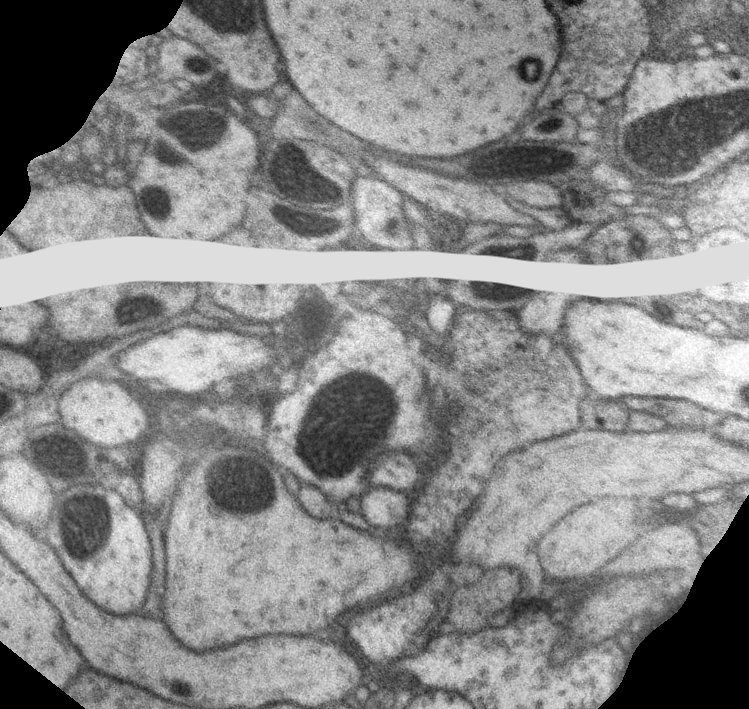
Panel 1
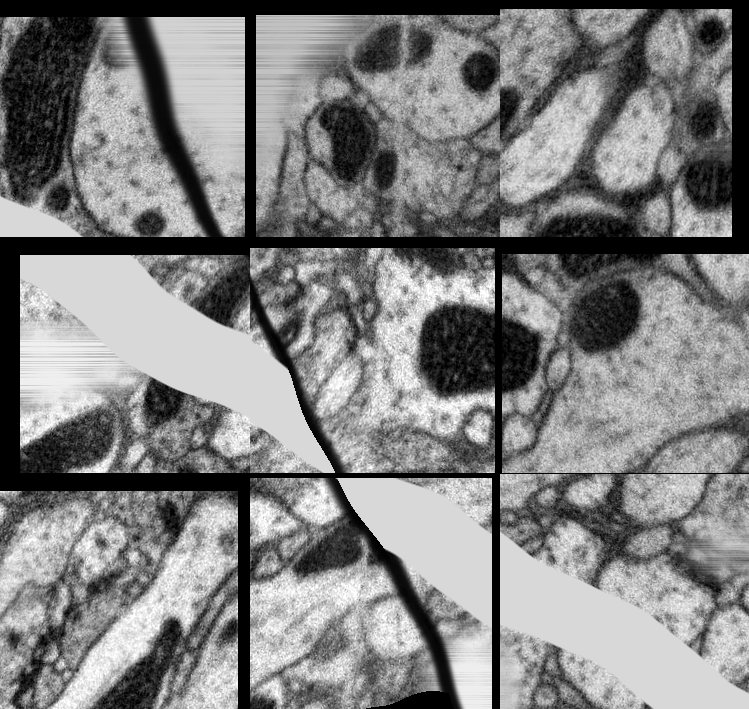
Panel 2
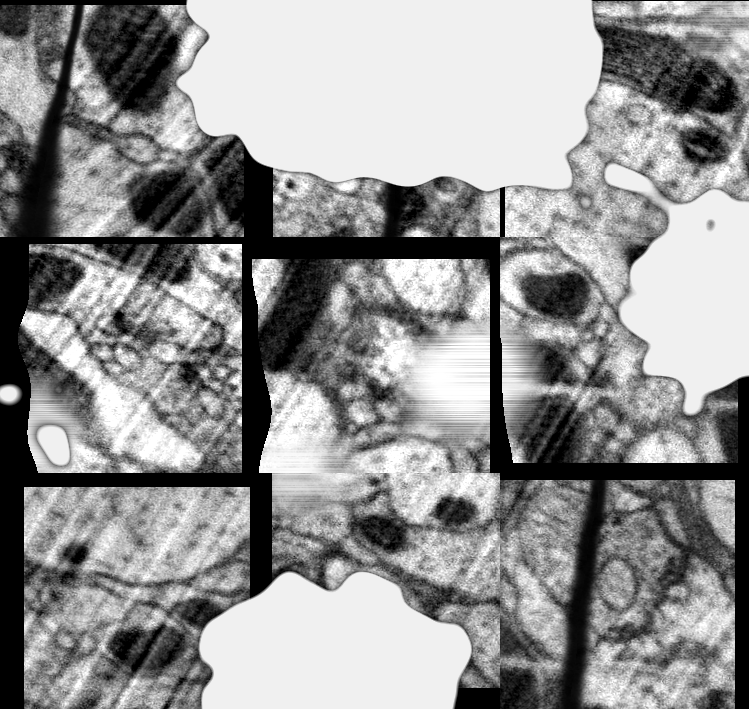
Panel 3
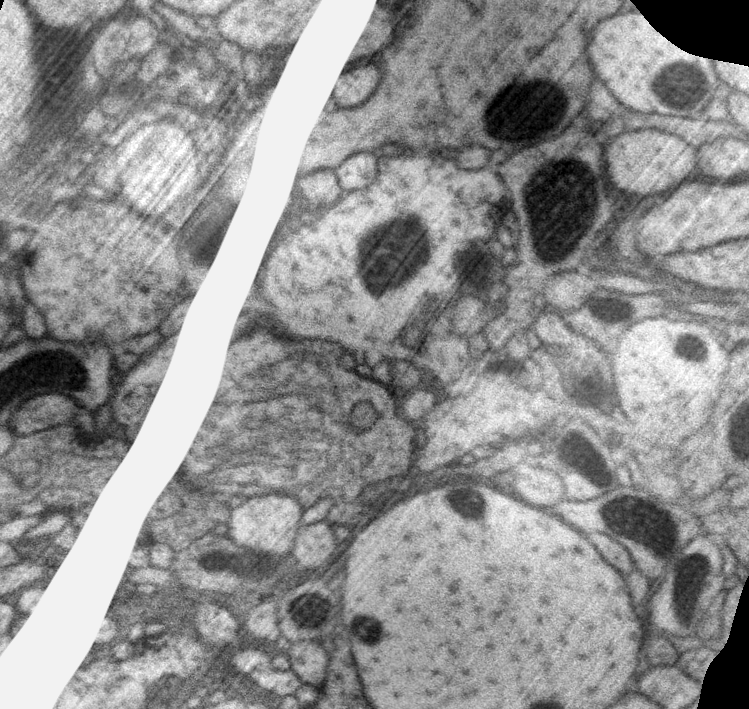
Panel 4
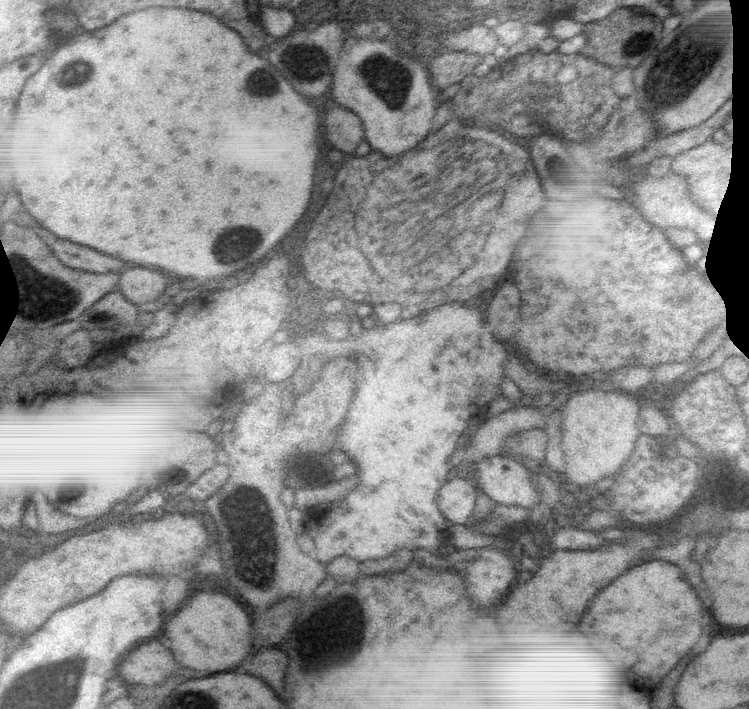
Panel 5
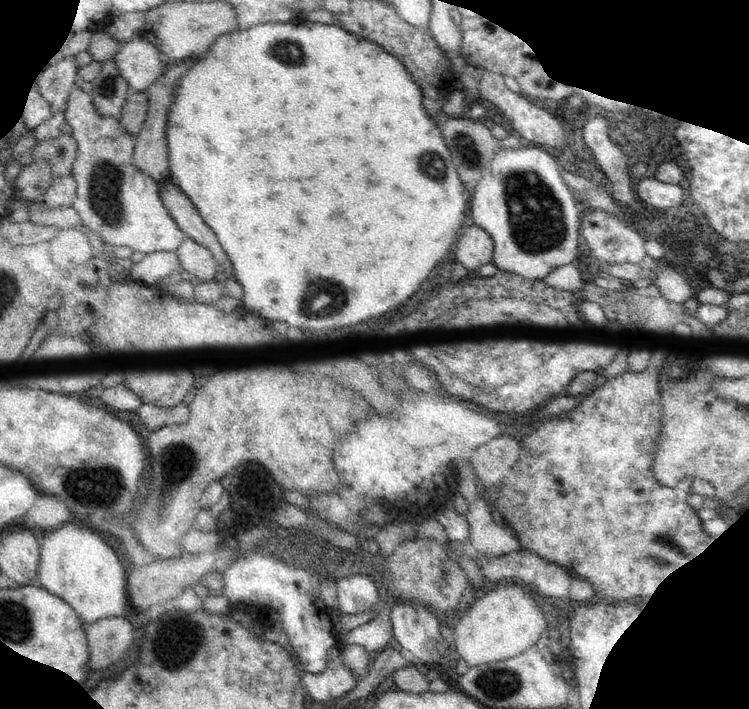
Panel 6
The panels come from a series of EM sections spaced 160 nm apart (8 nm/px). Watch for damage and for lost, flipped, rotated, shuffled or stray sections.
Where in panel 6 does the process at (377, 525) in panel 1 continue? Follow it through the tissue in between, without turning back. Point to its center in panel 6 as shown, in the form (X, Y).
(357, 593)

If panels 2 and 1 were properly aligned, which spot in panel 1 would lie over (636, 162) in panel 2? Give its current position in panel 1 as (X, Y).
(116, 442)

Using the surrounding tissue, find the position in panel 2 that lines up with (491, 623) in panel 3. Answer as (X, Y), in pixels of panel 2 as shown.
(592, 15)

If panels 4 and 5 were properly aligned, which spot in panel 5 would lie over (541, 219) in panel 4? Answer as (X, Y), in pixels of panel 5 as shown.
(262, 526)

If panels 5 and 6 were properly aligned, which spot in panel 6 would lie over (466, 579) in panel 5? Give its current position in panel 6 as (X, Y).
(322, 660)

